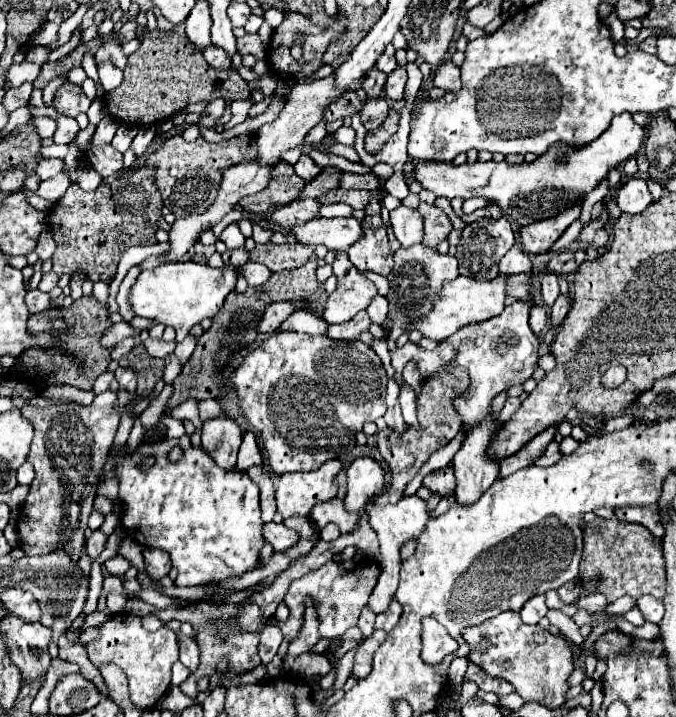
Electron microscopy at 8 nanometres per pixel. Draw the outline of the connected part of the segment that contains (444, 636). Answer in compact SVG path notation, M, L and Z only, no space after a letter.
M425 617L422 619L422 659L426 663L440 663L448 653L458 649L456 639L448 635L448 631L436 619Z

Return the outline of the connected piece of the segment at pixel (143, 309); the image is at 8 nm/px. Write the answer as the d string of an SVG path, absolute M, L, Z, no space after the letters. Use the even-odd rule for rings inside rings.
M198 261L170 263L160 269L142 271L138 275L136 283L130 289L130 305L136 315L174 327L176 341L180 343L196 323L206 317L212 319L220 311L226 295L236 287L236 281L238 273L234 265L224 265L216 269L208 263Z

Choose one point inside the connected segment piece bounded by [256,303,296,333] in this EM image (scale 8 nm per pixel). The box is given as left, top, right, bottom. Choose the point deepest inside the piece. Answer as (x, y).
(277, 312)

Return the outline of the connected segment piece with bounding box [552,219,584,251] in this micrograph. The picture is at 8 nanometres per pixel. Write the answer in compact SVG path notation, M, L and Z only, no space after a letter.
M576 219L564 233L562 233L562 237L554 243L554 247L552 247L552 251L560 251L560 249L564 249L564 247L568 247L576 237L578 237L578 233L582 231L582 227L584 227L584 223L580 221L580 219Z

